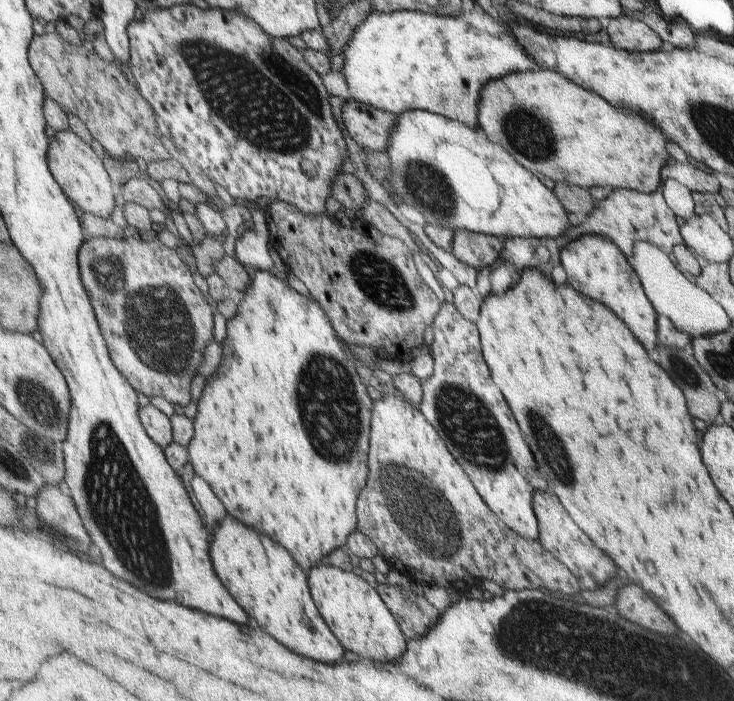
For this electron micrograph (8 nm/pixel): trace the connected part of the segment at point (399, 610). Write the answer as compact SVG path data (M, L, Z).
M389 584L377 585L381 590L381 598L389 602L389 610L397 614L397 622L401 622L400 630L405 630L405 637L421 636L436 624L439 613L423 596L413 594L411 590L401 589Z

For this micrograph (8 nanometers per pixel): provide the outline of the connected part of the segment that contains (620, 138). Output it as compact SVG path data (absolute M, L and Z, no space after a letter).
M541 67L509 73L485 84L480 90L477 124L489 140L497 142L517 164L531 174L541 174L554 183L565 183L582 189L602 186L608 190L631 189L652 193L659 182L659 170L669 158L665 150L665 143L669 140L651 123L645 122L635 113L624 113L605 102L600 95L565 80L555 71Z

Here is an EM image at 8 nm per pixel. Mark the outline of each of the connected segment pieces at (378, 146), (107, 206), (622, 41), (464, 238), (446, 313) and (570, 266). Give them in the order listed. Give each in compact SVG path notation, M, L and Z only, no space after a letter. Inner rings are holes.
M355 99L345 101L341 106L341 122L345 132L364 151L385 151L388 132L396 121L394 114L380 111L369 105L362 105Z
M72 131L56 132L52 145L49 146L49 164L52 173L57 174L57 182L65 186L65 192L84 213L95 213L109 219L115 210L115 190L113 181L104 159L97 156L84 138Z
M625 14L603 22L612 47L627 52L648 53L661 50L665 45L645 23Z
M459 229L452 235L449 251L462 265L479 270L493 264L504 245L497 237Z
M443 301L436 320L433 321L433 340L429 346L432 356L432 375L418 380L421 387L421 400L417 409L435 429L441 442L446 444L449 454L461 465L473 488L488 506L488 509L507 528L526 539L538 538L538 526L532 511L531 497L535 491L545 490L545 480L537 472L537 464L531 456L523 436L503 400L488 371L483 357L483 345L477 327L455 310L451 303Z
M588 234L569 241L559 253L559 262L567 274L567 284L581 290L581 294L603 302L609 310L617 310L625 318L625 326L645 342L645 350L657 346L657 314L645 297L639 279L625 258L622 250L603 235Z

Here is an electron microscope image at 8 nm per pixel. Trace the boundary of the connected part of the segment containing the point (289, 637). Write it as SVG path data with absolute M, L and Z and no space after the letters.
M229 514L215 530L211 554L213 554L213 562L217 566L217 574L221 574L221 580L225 582L225 586L229 586L229 590L233 590L233 596L237 598L237 602L241 602L241 606L245 606L245 610L249 610L249 616L253 616L263 630L273 634L273 638L277 638L281 644L289 646L289 650L299 652L307 658L313 658L313 660L325 662L325 664L341 662L345 650L316 609L307 571L295 562L295 558L279 542L245 526L243 522L239 522L237 518L233 518Z

